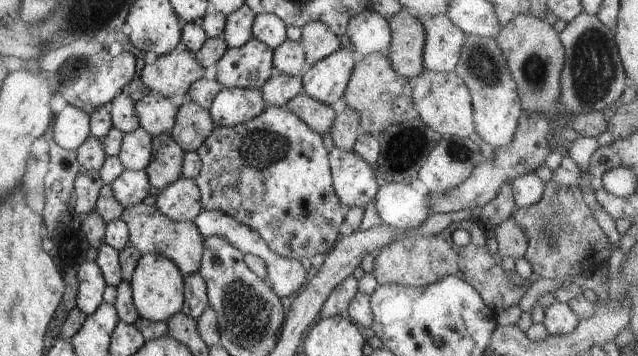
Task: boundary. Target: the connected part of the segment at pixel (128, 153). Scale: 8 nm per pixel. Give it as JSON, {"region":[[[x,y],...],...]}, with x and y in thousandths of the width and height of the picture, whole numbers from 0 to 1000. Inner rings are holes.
{"region":[[[221,354],[194,374],[185,441],[199,478],[226,480],[237,449],[240,382]]]}

